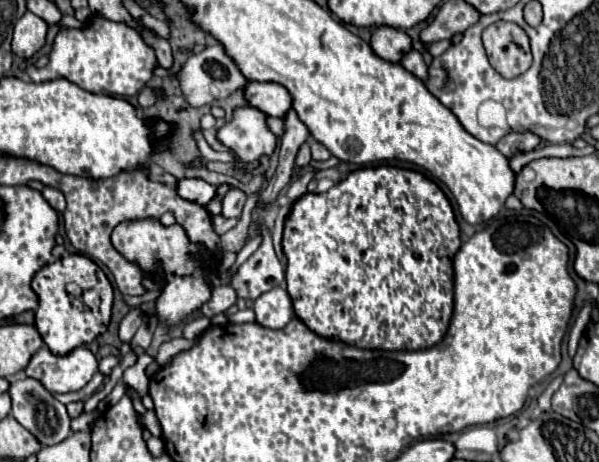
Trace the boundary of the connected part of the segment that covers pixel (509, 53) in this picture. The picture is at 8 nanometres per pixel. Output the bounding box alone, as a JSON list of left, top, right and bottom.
[483,21,531,79]

